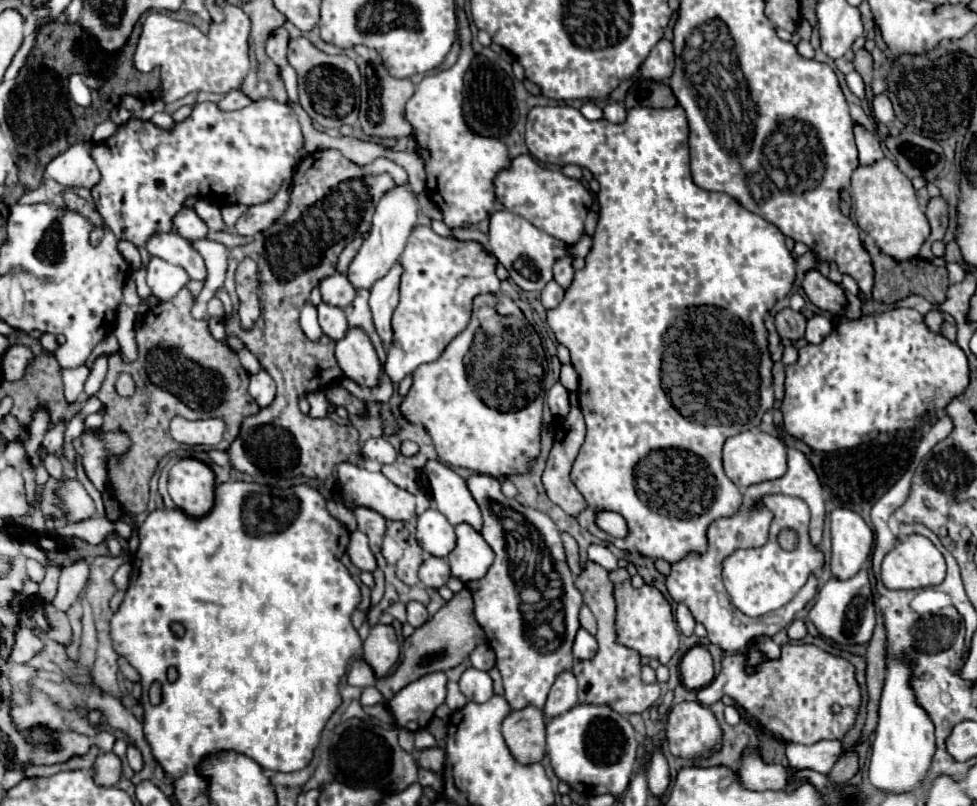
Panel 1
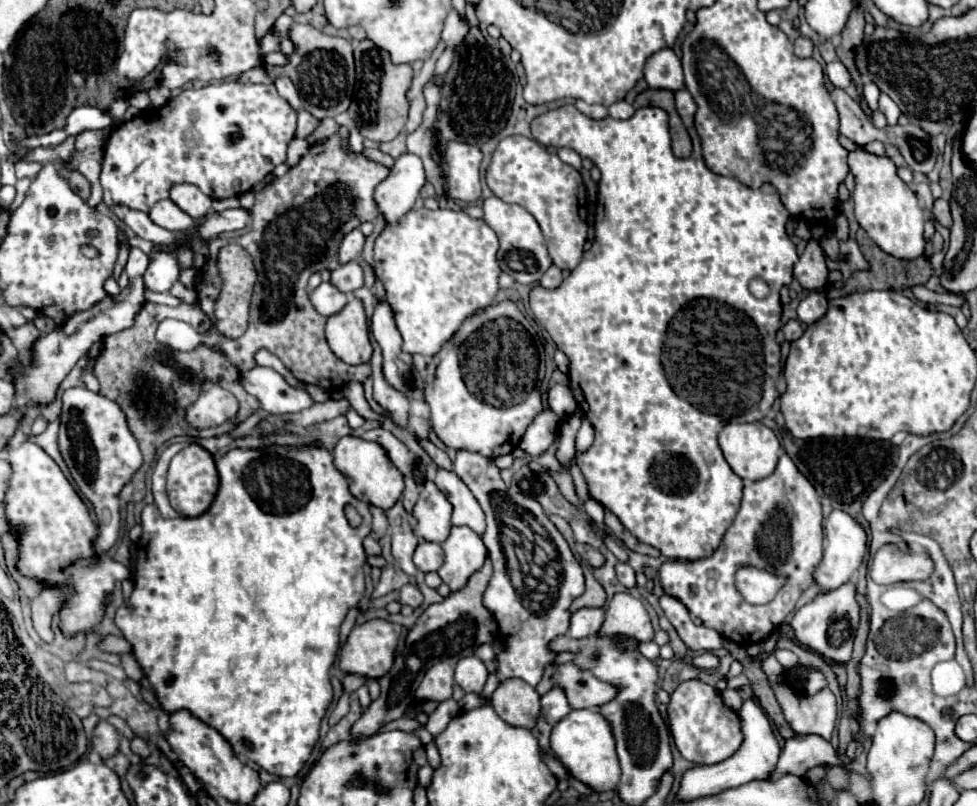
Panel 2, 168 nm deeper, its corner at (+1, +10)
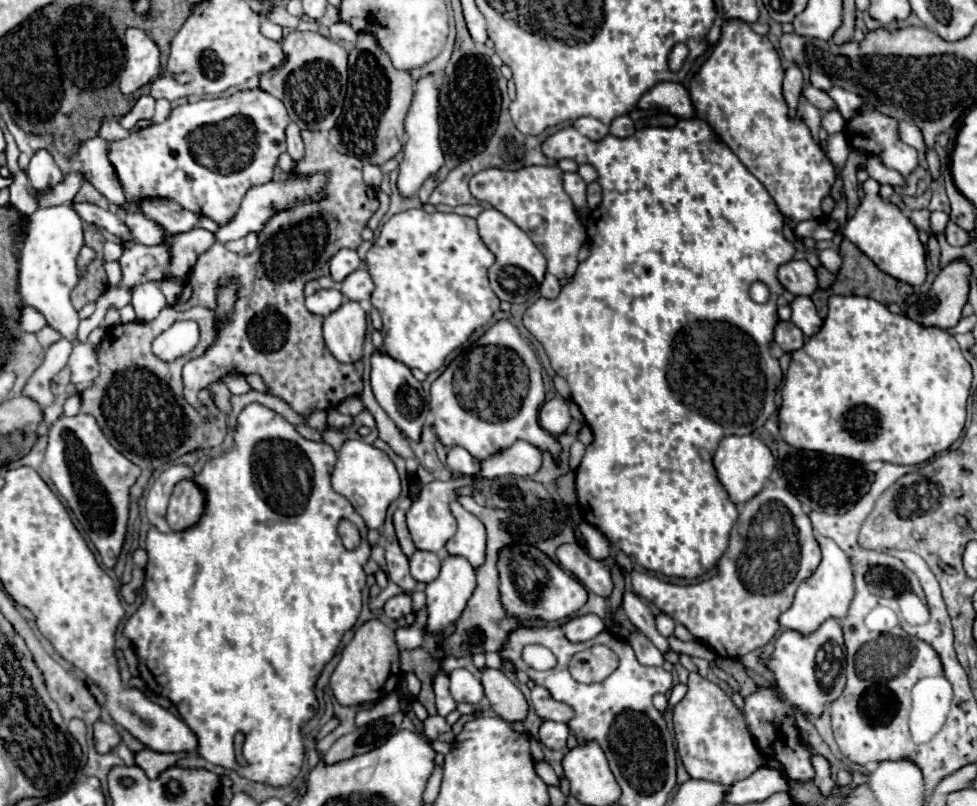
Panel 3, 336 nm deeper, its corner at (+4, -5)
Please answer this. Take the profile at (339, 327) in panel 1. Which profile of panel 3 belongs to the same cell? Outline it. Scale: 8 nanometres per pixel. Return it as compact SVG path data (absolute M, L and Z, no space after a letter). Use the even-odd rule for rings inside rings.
M320 288L312 296L306 296L306 308L318 316L328 316L336 308L340 308L342 302L344 302L344 296L338 288L328 288L328 290Z

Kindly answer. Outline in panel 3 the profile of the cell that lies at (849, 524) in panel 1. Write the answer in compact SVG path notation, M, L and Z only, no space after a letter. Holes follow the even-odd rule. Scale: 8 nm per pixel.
M816 536L816 542L822 550L822 562L818 570L798 586L792 606L778 616L778 624L784 630L810 634L818 630L818 626L828 618L844 618L854 598L854 578L852 578L852 566L848 556L838 548L834 540L826 536Z

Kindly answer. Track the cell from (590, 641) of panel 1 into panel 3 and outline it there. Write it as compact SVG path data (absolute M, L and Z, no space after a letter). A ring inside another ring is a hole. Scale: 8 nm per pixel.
M584 614L584 616L576 616L568 622L564 622L562 628L570 642L584 642L584 640L592 640L596 634L600 634L602 624L604 624L604 620L598 618L596 614Z

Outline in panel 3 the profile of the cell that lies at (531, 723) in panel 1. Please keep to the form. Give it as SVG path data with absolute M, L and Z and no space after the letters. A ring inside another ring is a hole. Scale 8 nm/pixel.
M482 668L480 672L484 696L488 698L492 712L504 720L524 720L528 714L528 702L518 686L502 670Z

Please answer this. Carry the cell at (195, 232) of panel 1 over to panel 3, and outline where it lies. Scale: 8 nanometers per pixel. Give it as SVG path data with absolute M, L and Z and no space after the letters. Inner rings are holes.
M126 212L124 214L124 224L130 228L130 234L132 234L134 242L146 244L146 246L162 244L162 238L164 238L162 228L158 228L158 224L154 224L146 216L142 216L140 212Z

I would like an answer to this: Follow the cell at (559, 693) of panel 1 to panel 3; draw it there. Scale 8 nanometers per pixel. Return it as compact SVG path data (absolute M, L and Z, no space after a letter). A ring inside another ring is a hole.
M550 720L540 726L540 734L538 734L540 742L550 750L564 750L568 736L570 736L570 728L566 724L556 724Z

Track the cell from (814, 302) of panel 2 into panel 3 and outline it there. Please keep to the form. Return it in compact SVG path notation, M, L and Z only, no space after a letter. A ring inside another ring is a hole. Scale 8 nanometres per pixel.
M796 296L792 302L790 302L790 308L792 308L792 322L806 334L806 336L814 336L820 326L822 326L822 320L818 318L816 314L816 308L812 304L812 300L808 296Z

